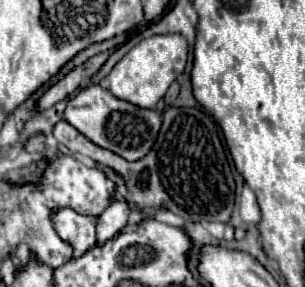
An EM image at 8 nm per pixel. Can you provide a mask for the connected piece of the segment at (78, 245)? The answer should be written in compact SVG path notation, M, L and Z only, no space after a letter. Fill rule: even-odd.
M59 207L54 216L57 216L57 220L53 218L54 229L61 239L73 245L73 257L81 257L89 247L95 245L95 217L79 215L69 207Z

